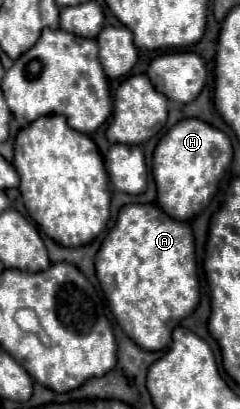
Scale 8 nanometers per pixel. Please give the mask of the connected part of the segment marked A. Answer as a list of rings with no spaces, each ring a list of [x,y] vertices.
[[[128,204],[120,210],[114,228],[106,234],[96,254],[96,276],[102,292],[108,298],[112,314],[122,330],[144,350],[162,350],[168,346],[174,326],[194,312],[198,306],[200,290],[196,276],[194,238],[190,224],[176,222],[154,204]]]

